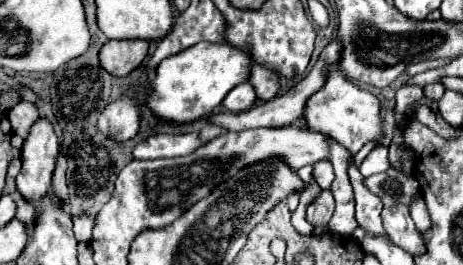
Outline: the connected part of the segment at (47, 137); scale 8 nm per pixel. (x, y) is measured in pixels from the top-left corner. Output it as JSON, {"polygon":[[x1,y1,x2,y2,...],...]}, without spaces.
{"polygon":[[37,118,21,148,21,172,17,190,23,198,37,202,51,186,55,158,59,154,59,138,47,118]]}

